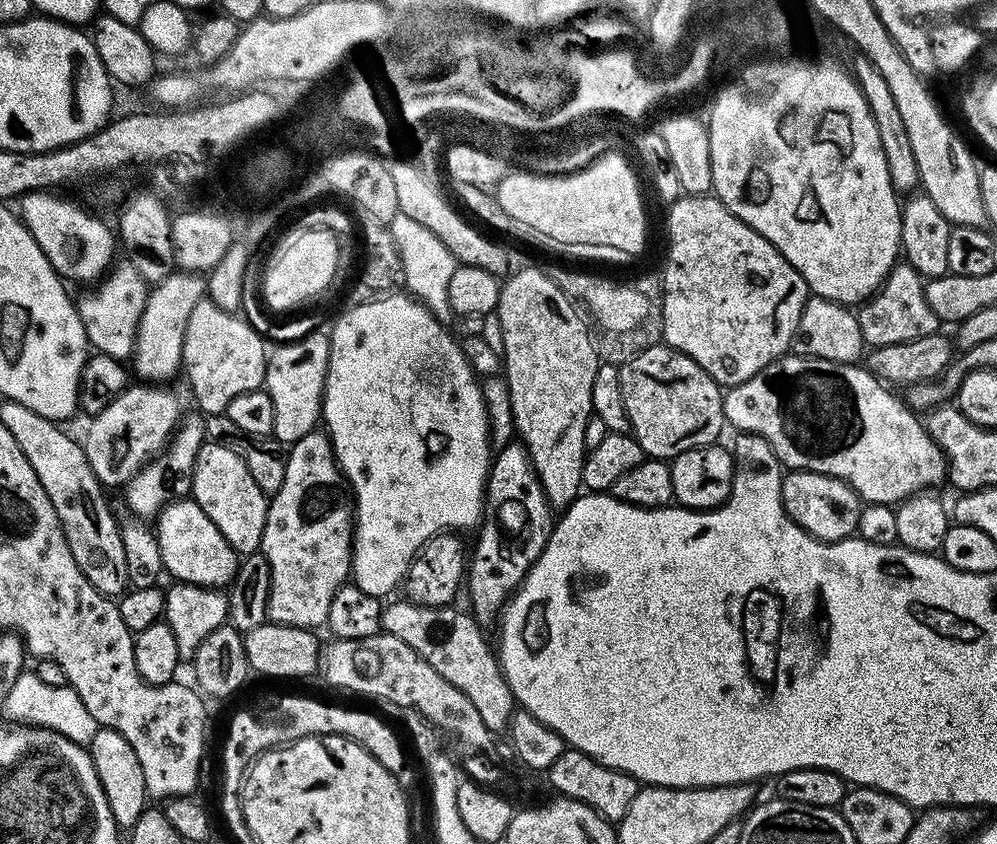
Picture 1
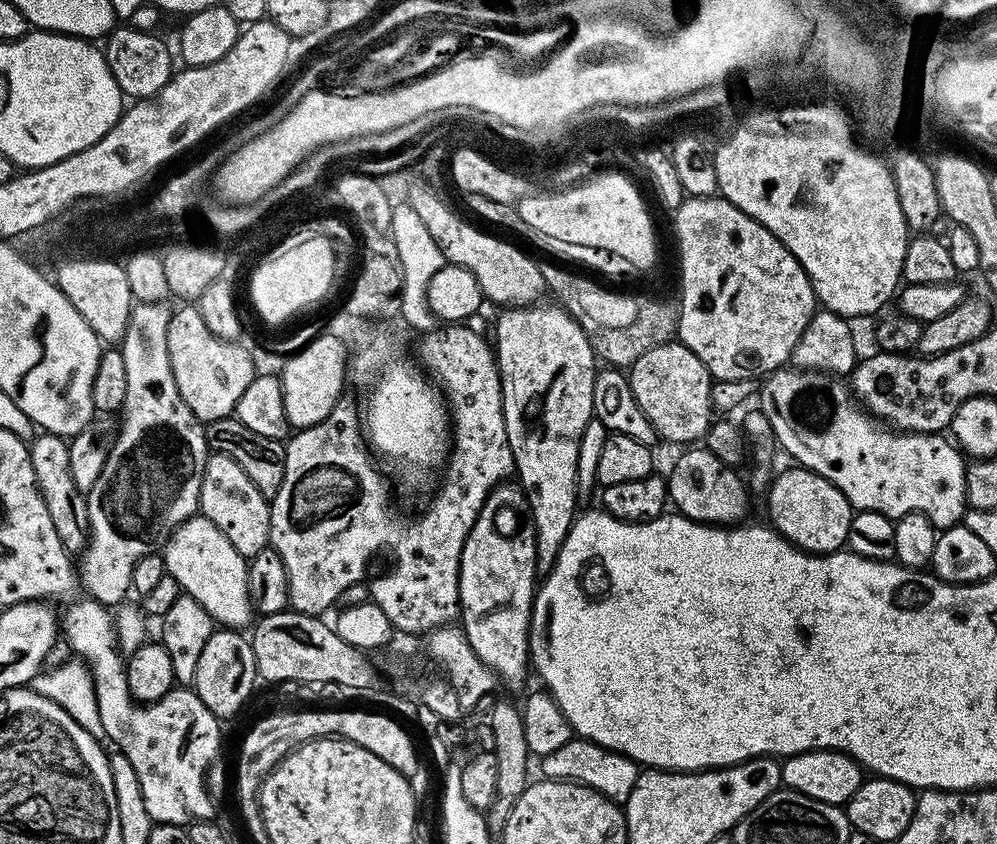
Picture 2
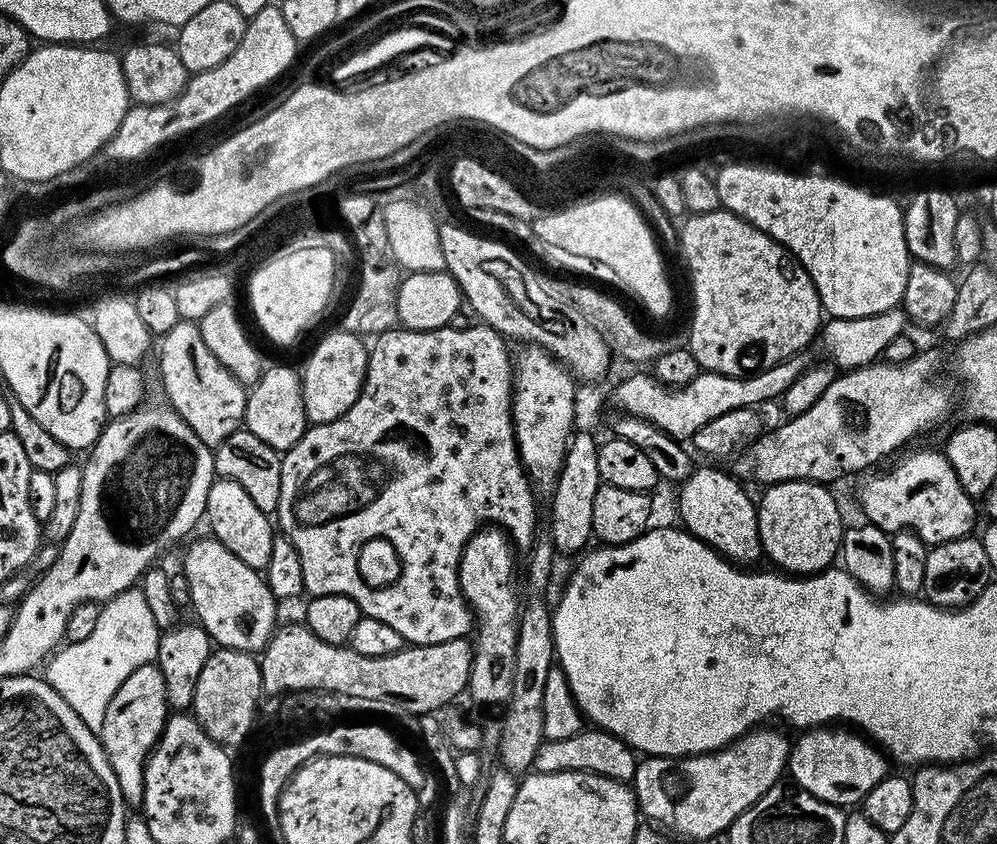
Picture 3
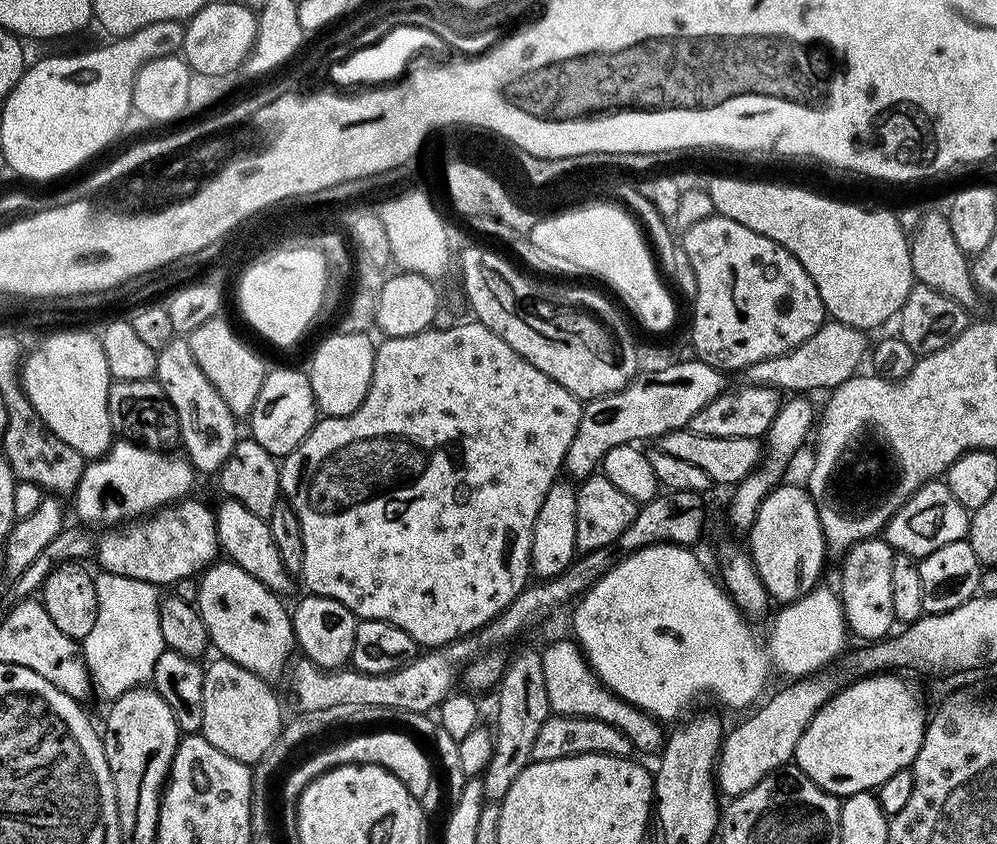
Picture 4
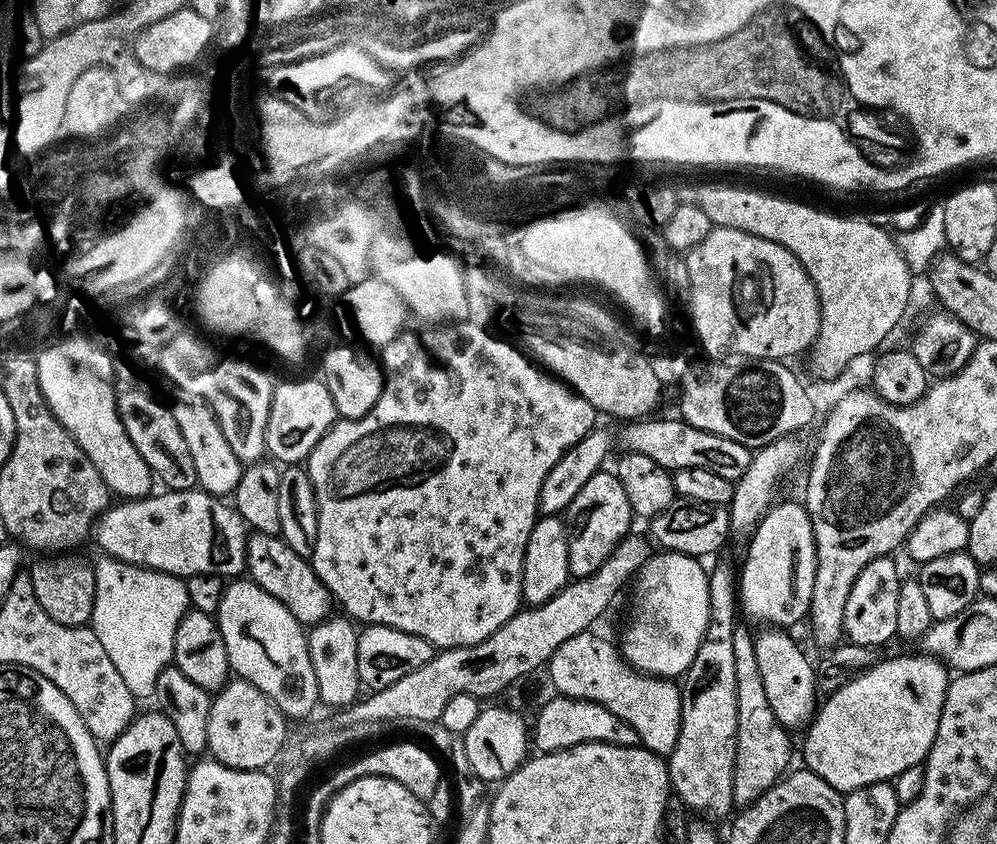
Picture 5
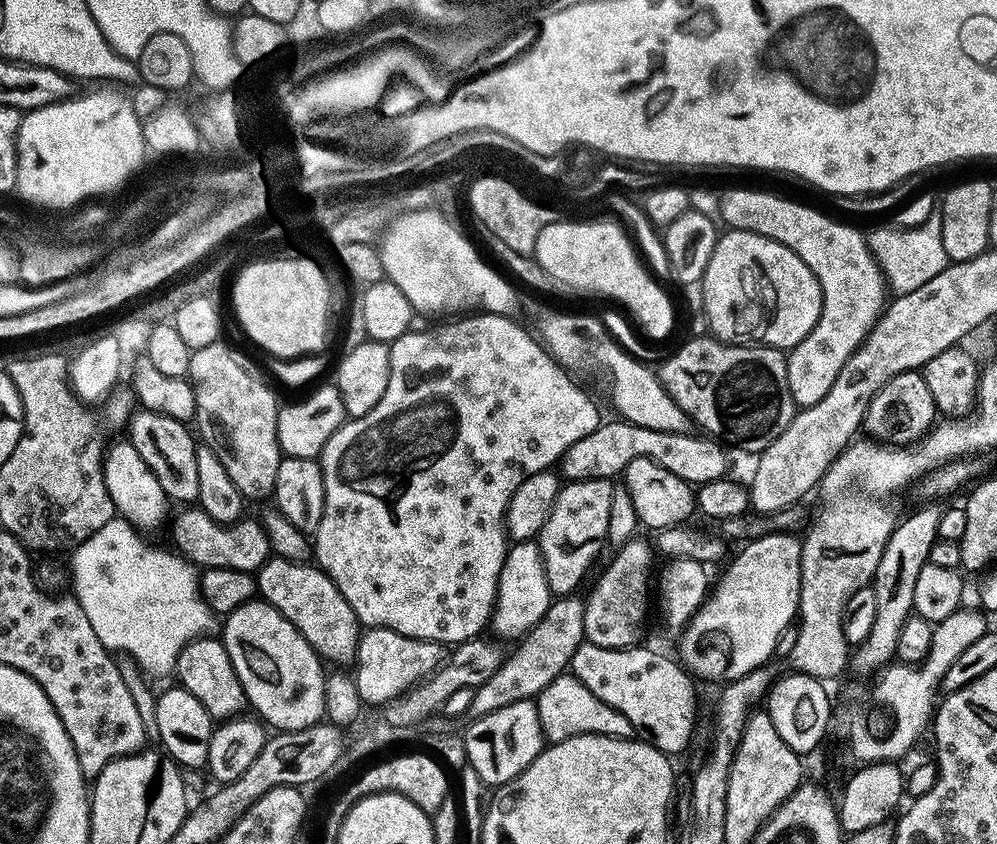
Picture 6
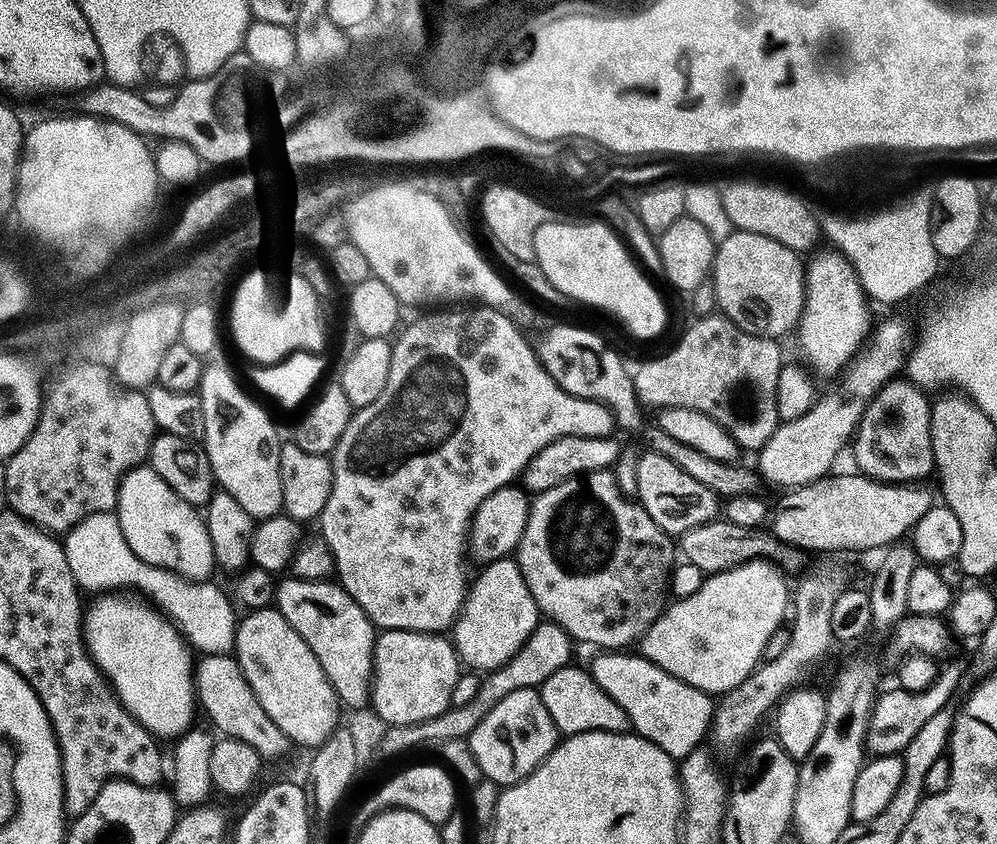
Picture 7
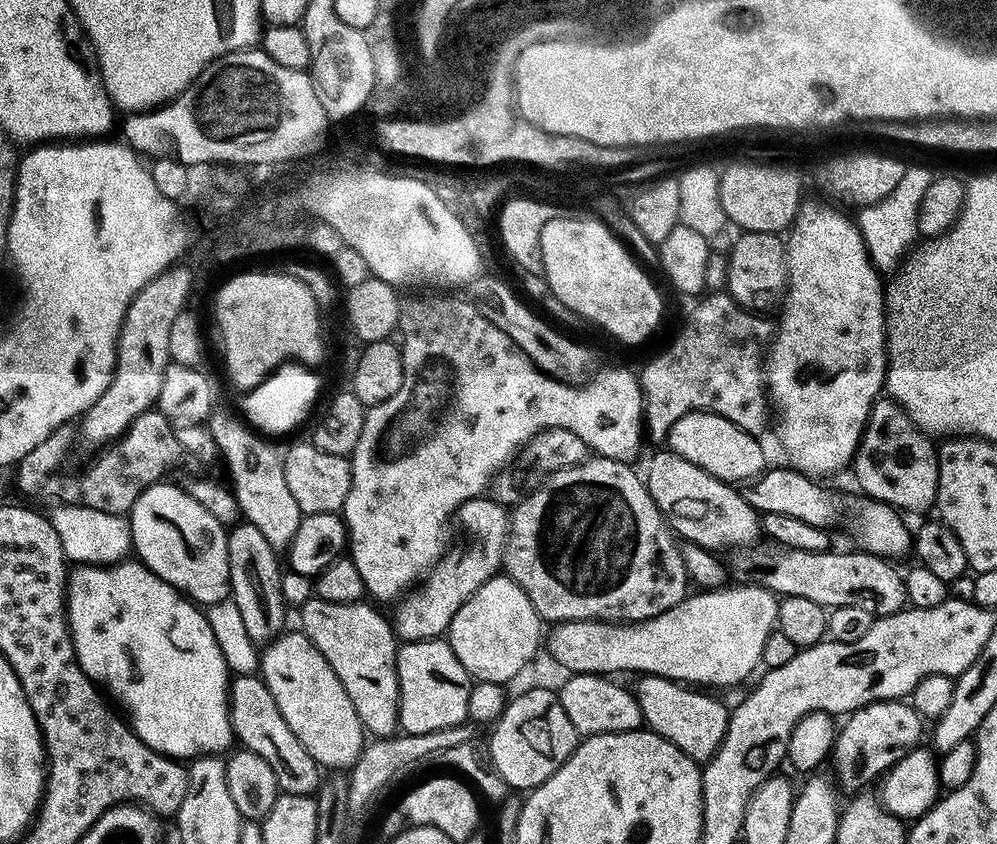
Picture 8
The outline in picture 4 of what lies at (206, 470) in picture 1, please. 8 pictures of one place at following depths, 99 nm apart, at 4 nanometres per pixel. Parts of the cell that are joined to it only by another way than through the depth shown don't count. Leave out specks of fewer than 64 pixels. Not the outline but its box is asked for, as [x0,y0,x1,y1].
[215,498,290,594]

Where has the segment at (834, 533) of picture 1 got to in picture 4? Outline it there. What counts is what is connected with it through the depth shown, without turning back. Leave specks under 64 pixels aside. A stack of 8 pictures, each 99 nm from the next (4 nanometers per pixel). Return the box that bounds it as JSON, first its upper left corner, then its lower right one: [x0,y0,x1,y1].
[747,483,826,602]

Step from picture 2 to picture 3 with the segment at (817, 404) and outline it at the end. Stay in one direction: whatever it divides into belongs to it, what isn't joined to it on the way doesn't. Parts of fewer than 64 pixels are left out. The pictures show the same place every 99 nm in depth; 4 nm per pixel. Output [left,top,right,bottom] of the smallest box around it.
[860,450,978,546]

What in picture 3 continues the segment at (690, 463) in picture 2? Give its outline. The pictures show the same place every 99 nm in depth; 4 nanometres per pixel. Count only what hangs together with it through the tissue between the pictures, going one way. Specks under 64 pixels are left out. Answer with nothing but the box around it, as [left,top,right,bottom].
[679,467,764,566]

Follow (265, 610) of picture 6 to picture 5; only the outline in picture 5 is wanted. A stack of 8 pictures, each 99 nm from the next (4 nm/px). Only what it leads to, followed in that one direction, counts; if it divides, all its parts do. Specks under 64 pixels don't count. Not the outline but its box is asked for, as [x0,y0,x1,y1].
[214,578,318,718]

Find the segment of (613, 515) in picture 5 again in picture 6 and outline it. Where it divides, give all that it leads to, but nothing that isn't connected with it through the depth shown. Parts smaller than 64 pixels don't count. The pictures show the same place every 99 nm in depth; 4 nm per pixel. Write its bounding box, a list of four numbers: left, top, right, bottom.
[538,480,612,593]

